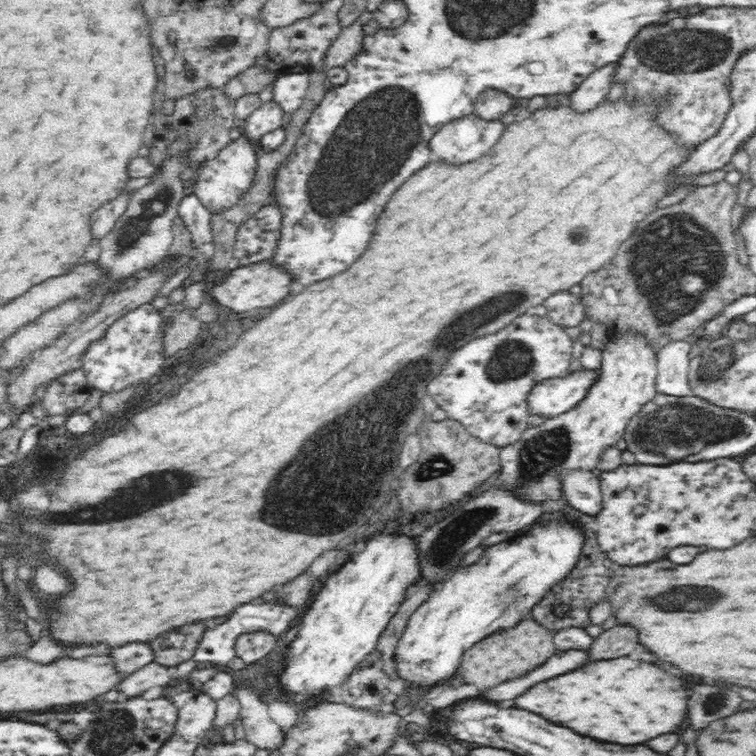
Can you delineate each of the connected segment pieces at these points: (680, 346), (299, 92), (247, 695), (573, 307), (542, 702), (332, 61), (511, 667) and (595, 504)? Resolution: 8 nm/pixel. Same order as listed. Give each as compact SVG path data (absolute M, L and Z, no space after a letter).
M674 340L659 348L661 353L657 357L658 378L656 387L658 393L668 394L676 397L696 397L689 382L690 360L688 354L690 344L686 340Z
M309 73L280 75L272 86L274 104L284 114L292 114L302 106L302 100L308 90Z
M243 686L234 692L240 703L239 718L244 728L245 739L257 749L275 753L284 746L285 736L271 719L268 705L263 703L252 688Z
M569 292L560 293L558 296L550 296L543 305L548 310L547 317L561 327L580 326L584 322L584 310L580 305L580 299Z
M620 656L586 664L568 674L540 682L518 696L514 708L534 712L580 736L634 746L660 734L674 732L684 716L686 698L688 692L682 688L682 680L664 674L660 668Z
M359 19L345 26L342 36L332 43L321 63L314 67L312 71L319 69L320 72L327 75L332 68L345 68L350 58L360 52L364 34L363 26Z
M530 618L528 622L506 627L506 630L500 630L488 638L484 638L472 650L468 650L464 654L464 660L460 666L460 676L464 678L464 682L474 684L476 688L490 688L512 676L518 678L524 672L546 662L546 658L550 658L556 652L554 633L532 620Z
M582 470L565 474L567 504L580 512L597 516L603 509L601 482L592 473Z

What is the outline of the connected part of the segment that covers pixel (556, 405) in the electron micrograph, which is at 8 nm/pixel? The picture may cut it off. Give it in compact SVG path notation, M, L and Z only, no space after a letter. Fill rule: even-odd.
M576 367L569 376L542 382L530 398L533 414L550 418L578 408L600 378L601 369Z

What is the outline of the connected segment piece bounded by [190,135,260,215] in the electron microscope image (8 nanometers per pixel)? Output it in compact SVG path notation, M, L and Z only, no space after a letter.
M243 135L235 141L228 140L214 160L203 162L198 178L191 184L190 193L196 195L212 215L228 210L238 204L252 186L259 152L258 146L252 144Z

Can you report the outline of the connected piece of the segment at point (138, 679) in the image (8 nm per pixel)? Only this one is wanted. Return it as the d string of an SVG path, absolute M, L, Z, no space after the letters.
M151 663L124 677L124 680L121 679L114 688L131 699L140 697L143 692L150 690L150 688L163 686L169 689L168 684L172 679L173 674L168 670L168 667Z

